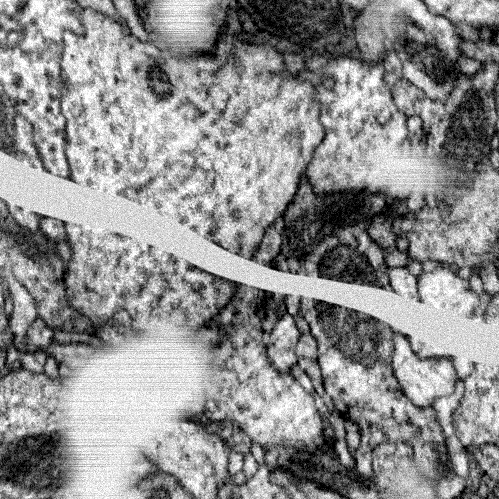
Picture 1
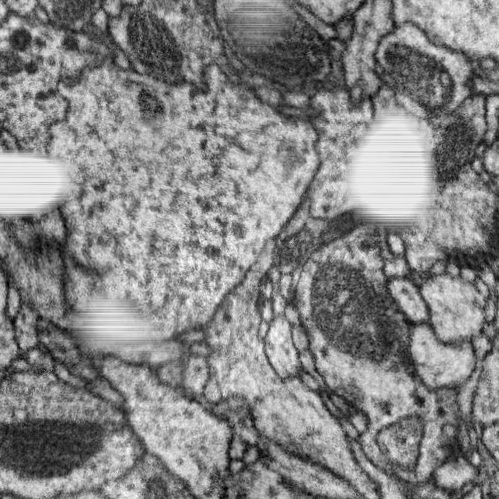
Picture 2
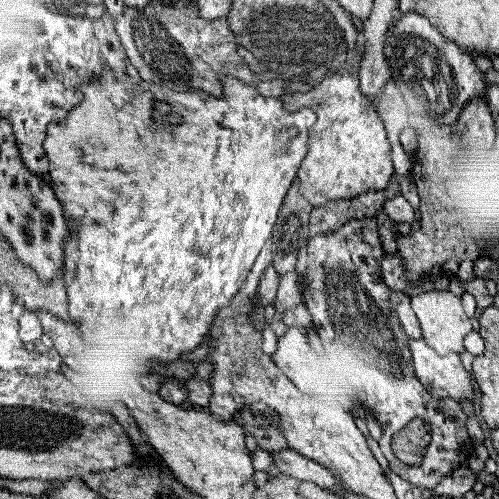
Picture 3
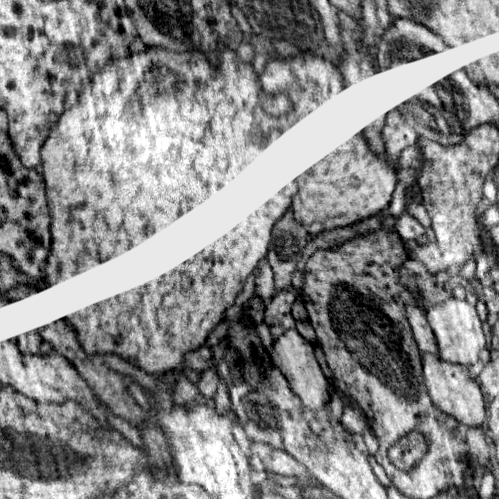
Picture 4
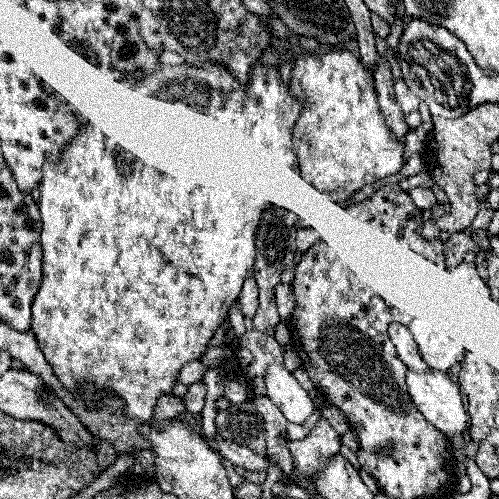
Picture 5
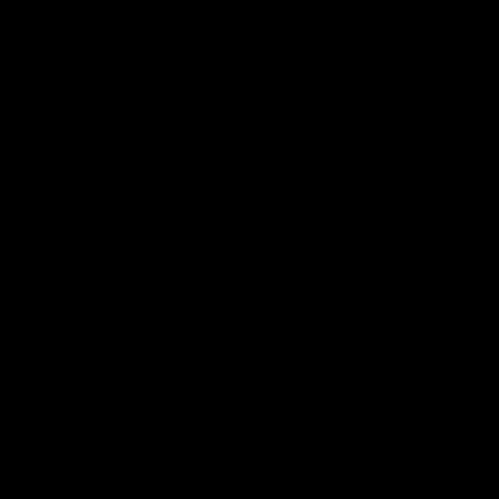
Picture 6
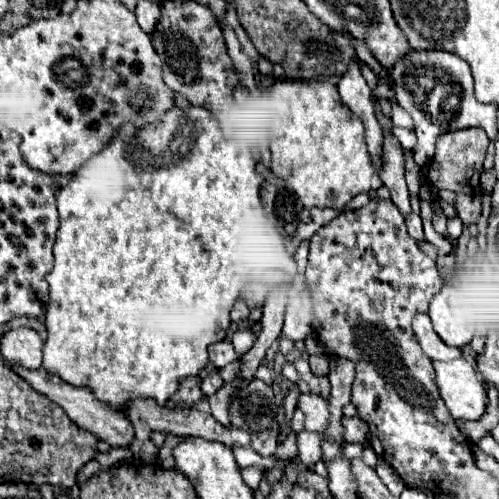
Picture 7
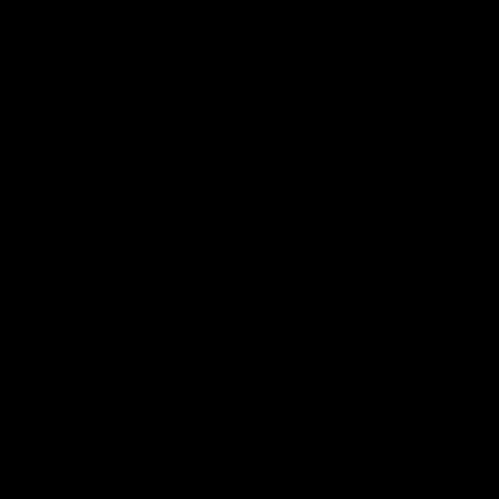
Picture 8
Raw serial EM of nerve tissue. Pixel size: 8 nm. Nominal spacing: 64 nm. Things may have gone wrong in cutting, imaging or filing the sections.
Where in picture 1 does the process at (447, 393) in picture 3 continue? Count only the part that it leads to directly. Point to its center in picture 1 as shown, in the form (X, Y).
(422, 381)

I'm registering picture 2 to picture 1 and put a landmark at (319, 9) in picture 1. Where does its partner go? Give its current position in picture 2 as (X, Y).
(300, 46)

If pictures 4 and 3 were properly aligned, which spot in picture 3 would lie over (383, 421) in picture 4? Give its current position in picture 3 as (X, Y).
(385, 413)

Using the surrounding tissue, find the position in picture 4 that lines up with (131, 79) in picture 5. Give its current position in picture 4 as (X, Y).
(116, 76)

